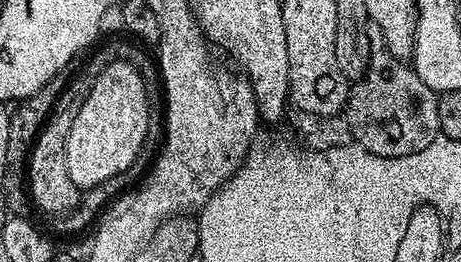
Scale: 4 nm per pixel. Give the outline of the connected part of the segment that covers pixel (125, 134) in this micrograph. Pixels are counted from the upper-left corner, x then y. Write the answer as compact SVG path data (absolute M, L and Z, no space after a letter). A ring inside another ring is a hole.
M112 59L110 63L102 65L99 76L89 90L89 96L85 98L81 110L77 110L77 118L74 119L73 126L69 130L67 139L69 175L79 190L95 188L98 184L103 184L106 180L129 171L134 166L135 159L137 161L140 159L145 134L149 130L151 111L145 94L145 86L141 82L141 74L127 61Z

